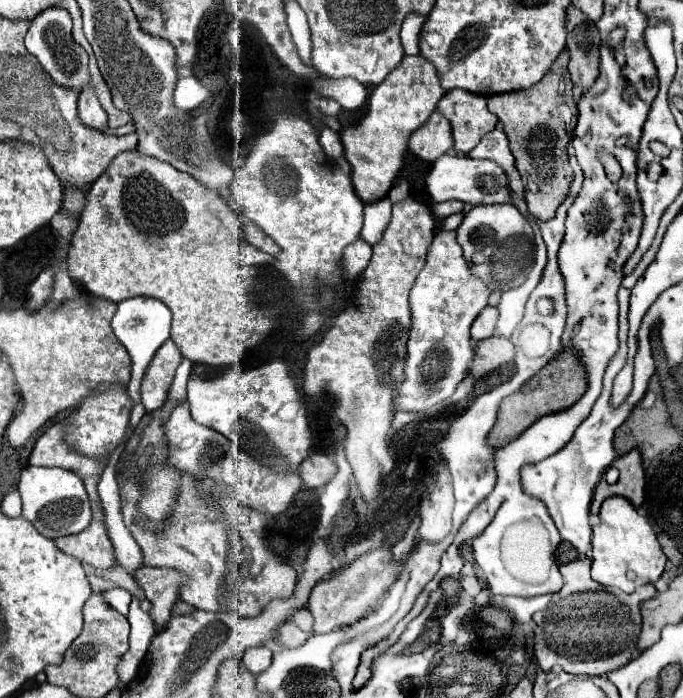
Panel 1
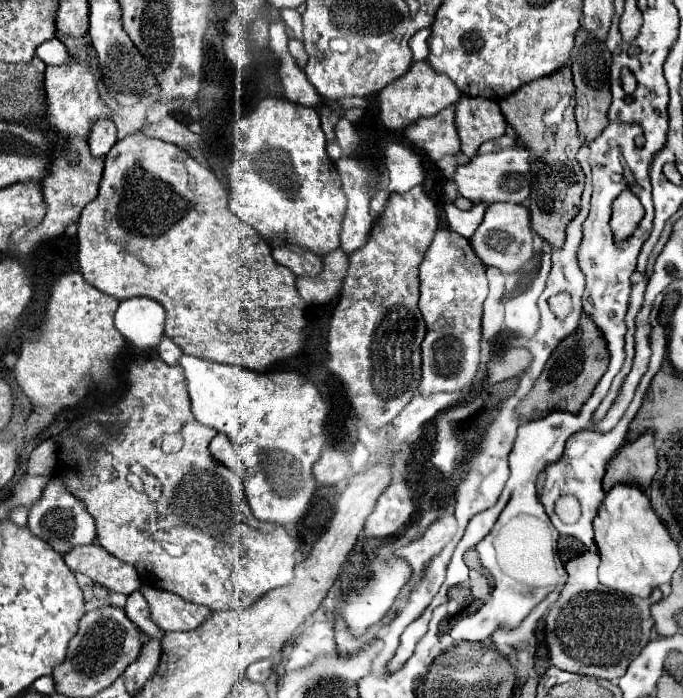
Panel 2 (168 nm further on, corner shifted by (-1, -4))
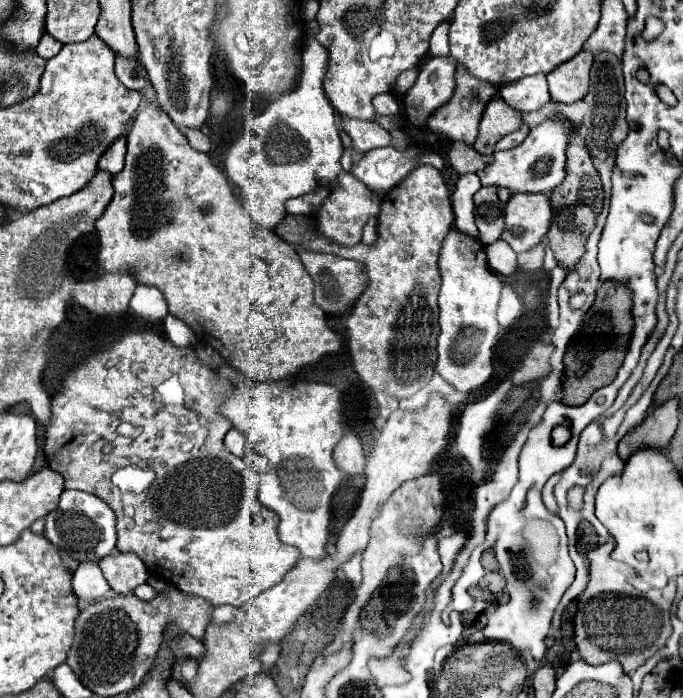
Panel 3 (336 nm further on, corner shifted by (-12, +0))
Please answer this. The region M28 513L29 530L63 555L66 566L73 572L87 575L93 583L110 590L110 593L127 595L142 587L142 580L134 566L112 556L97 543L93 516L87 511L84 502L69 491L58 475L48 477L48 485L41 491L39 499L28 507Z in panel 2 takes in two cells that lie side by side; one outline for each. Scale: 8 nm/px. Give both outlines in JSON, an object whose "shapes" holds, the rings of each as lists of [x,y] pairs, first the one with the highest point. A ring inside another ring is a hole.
{"shapes":[[[[53,474],[48,477],[48,485],[41,491],[41,496],[28,507],[28,527],[38,538],[42,538],[53,547],[58,554],[64,555],[74,546],[84,546],[97,542],[95,520],[84,502],[69,491],[61,477]]],[[[97,542],[74,546],[63,555],[63,559],[73,572],[87,575],[93,583],[110,590],[110,593],[127,595],[143,585],[134,566],[112,556]]]]}

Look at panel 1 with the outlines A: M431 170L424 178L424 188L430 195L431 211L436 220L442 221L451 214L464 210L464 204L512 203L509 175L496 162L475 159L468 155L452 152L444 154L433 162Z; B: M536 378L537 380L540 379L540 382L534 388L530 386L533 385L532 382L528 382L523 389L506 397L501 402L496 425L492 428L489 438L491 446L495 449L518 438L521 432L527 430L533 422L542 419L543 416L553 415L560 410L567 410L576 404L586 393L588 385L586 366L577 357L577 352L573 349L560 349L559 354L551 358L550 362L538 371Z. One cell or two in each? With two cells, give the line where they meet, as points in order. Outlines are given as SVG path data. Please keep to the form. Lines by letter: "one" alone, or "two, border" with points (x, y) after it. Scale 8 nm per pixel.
A: two, border (432, 203), (446, 199), (459, 199), (465, 203)
B: one

